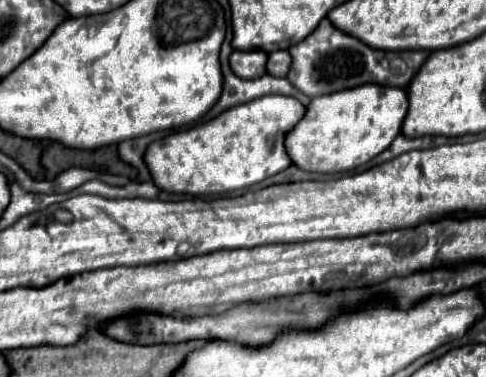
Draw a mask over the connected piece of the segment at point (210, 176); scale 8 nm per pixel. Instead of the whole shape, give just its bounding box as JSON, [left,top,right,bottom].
[147,97,305,195]

